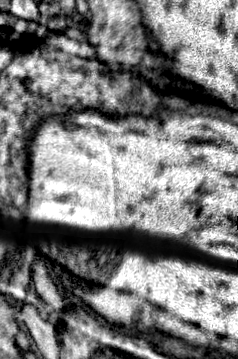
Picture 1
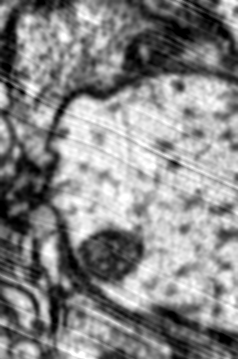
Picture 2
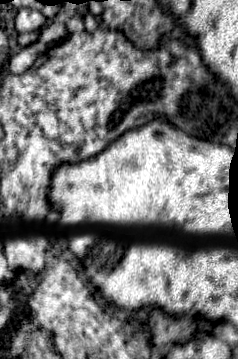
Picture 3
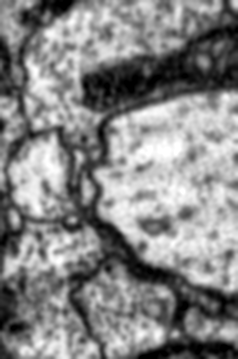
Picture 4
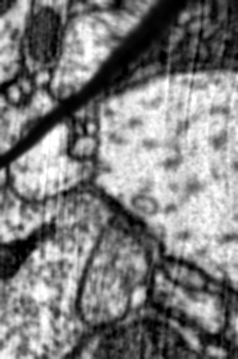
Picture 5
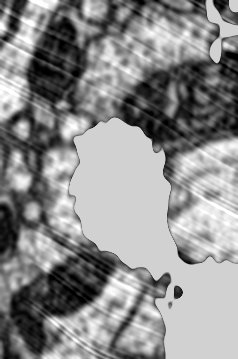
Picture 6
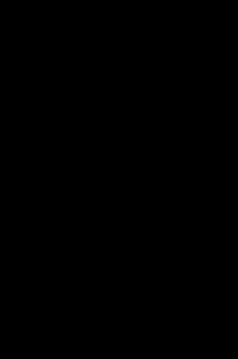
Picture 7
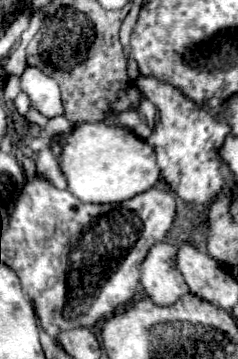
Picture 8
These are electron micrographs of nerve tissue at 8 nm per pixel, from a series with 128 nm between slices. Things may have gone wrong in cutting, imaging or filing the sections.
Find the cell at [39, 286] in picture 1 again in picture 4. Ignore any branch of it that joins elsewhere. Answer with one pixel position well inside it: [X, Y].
[88, 189]

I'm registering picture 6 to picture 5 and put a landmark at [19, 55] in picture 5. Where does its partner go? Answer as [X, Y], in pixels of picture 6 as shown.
[21, 82]

